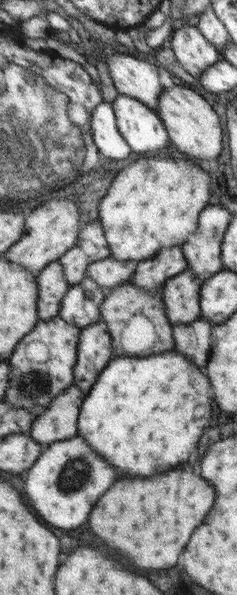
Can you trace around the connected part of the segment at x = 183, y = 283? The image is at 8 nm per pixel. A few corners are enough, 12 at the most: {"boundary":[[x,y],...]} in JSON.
{"boundary":[[189,268],[161,290],[171,323],[202,316],[204,280]]}

